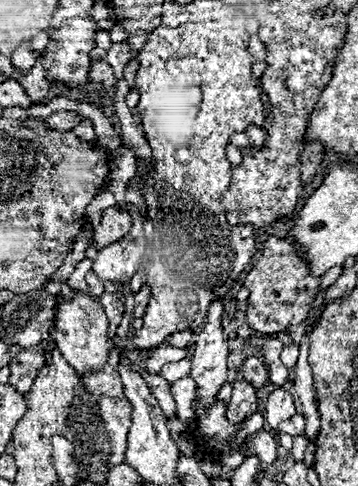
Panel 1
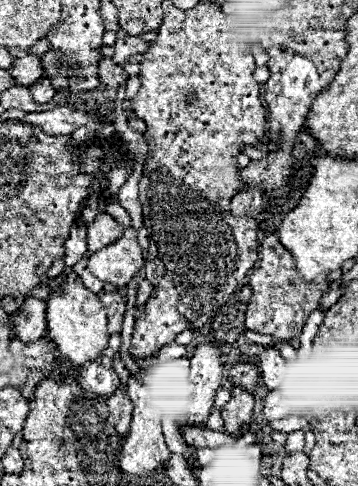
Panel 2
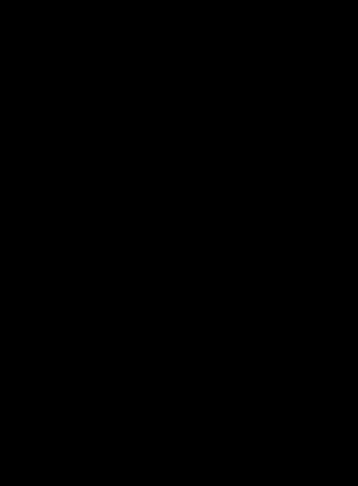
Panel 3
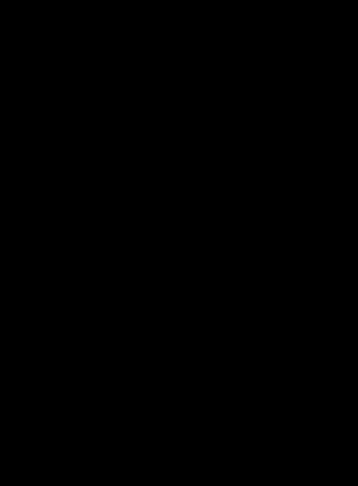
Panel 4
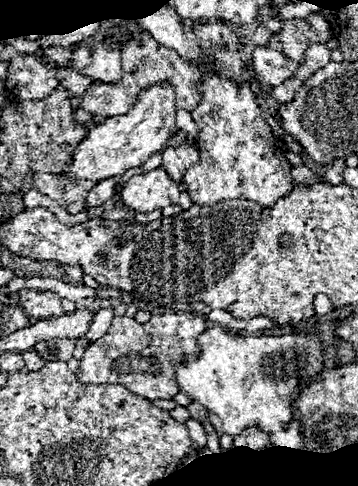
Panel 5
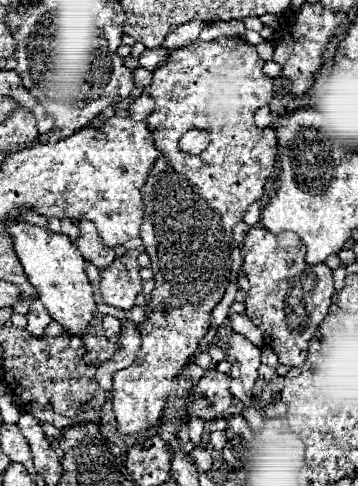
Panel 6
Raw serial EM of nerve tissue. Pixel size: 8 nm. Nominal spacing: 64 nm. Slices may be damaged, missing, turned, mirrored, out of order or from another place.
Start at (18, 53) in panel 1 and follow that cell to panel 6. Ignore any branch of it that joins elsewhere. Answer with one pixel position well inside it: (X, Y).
(8, 84)

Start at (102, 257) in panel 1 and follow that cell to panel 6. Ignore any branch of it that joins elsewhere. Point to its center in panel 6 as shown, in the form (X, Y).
(120, 284)

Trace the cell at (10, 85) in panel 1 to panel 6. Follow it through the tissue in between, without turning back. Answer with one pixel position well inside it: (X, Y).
(20, 128)

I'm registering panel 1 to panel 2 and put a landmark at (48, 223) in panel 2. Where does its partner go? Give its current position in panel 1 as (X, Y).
(53, 223)

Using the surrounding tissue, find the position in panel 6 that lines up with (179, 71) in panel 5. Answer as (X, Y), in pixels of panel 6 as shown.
(11, 218)

